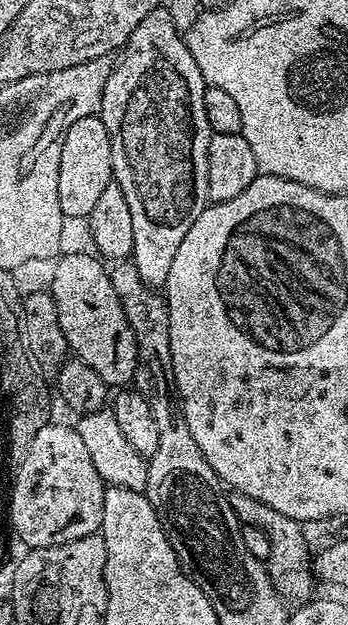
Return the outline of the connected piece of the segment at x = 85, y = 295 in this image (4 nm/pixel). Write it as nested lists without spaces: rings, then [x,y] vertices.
[[[91,251],[65,253],[54,262],[56,265],[51,273],[49,292],[53,303],[57,303],[57,319],[61,323],[61,331],[65,331],[68,350],[78,360],[89,363],[89,367],[93,367],[93,371],[101,375],[101,379],[108,387],[130,386],[134,382],[139,362],[137,339],[133,335],[133,327],[129,327],[129,319],[125,319],[125,311],[121,307],[121,299],[117,299],[117,291],[113,291],[108,266]]]

